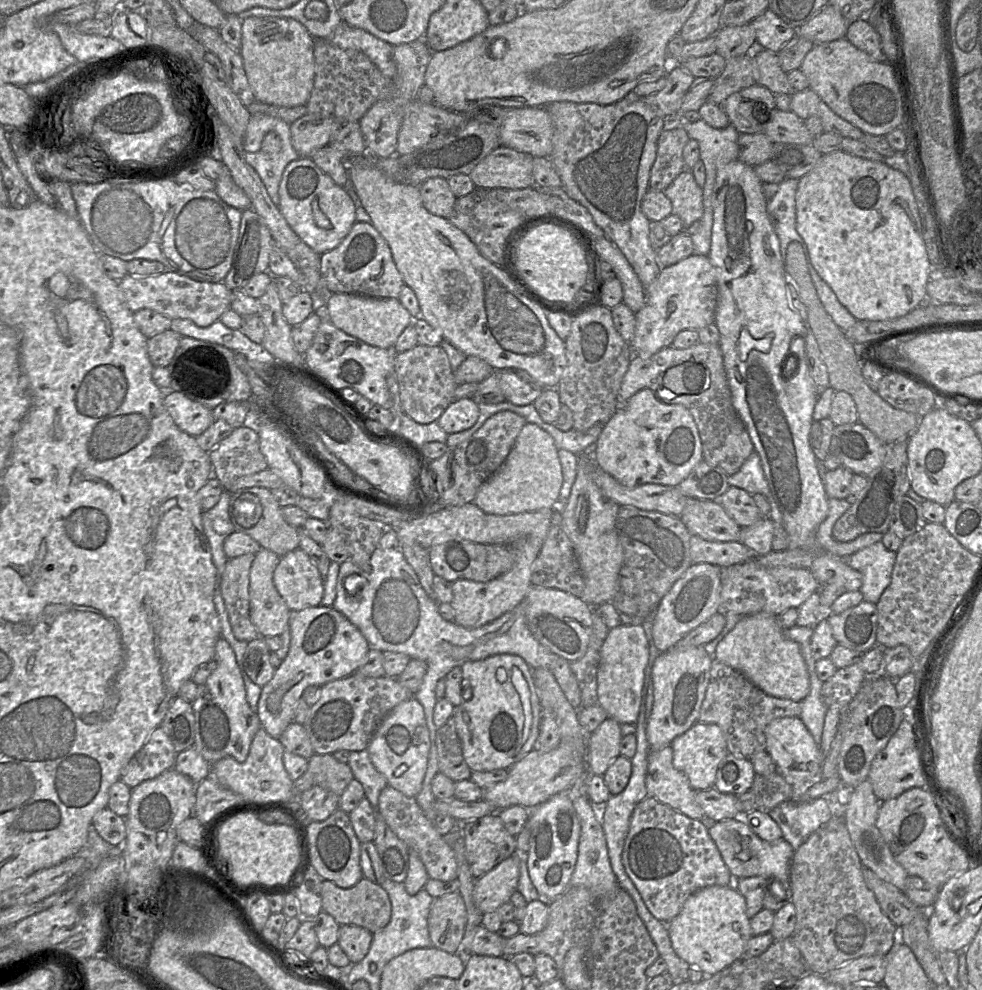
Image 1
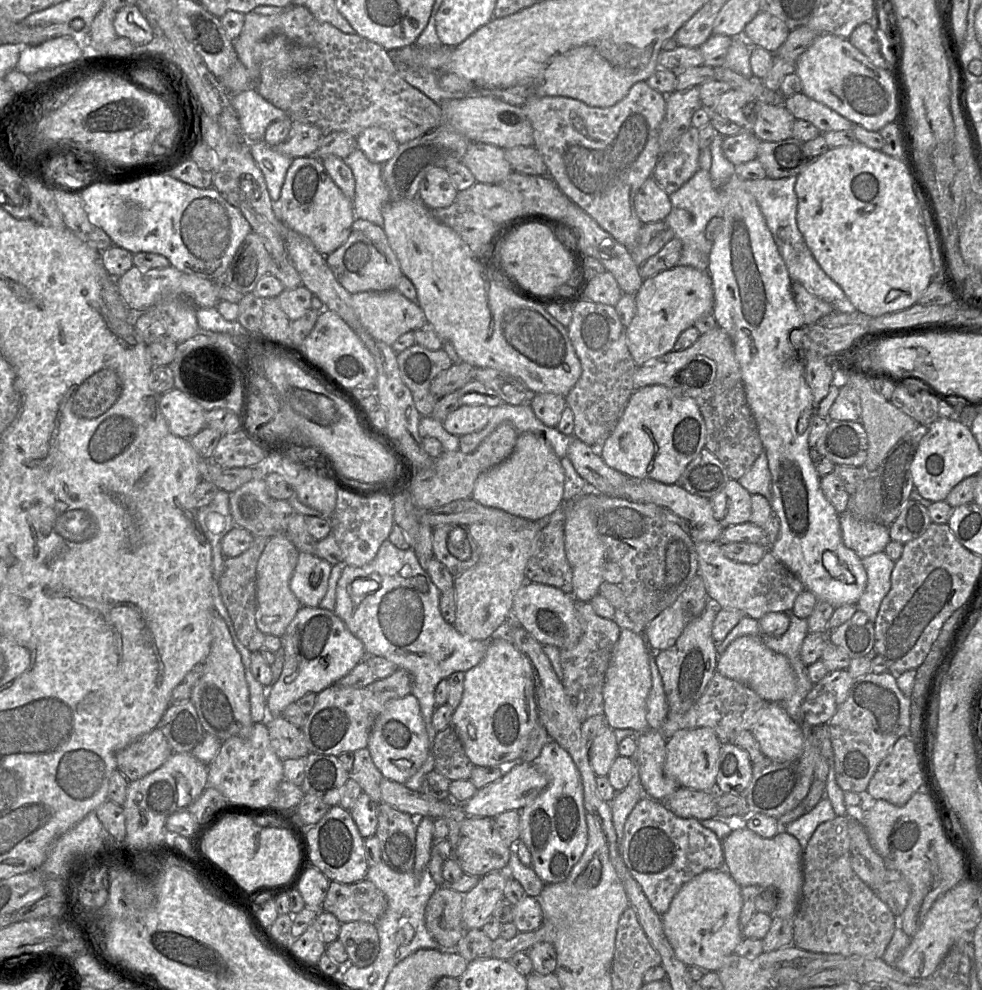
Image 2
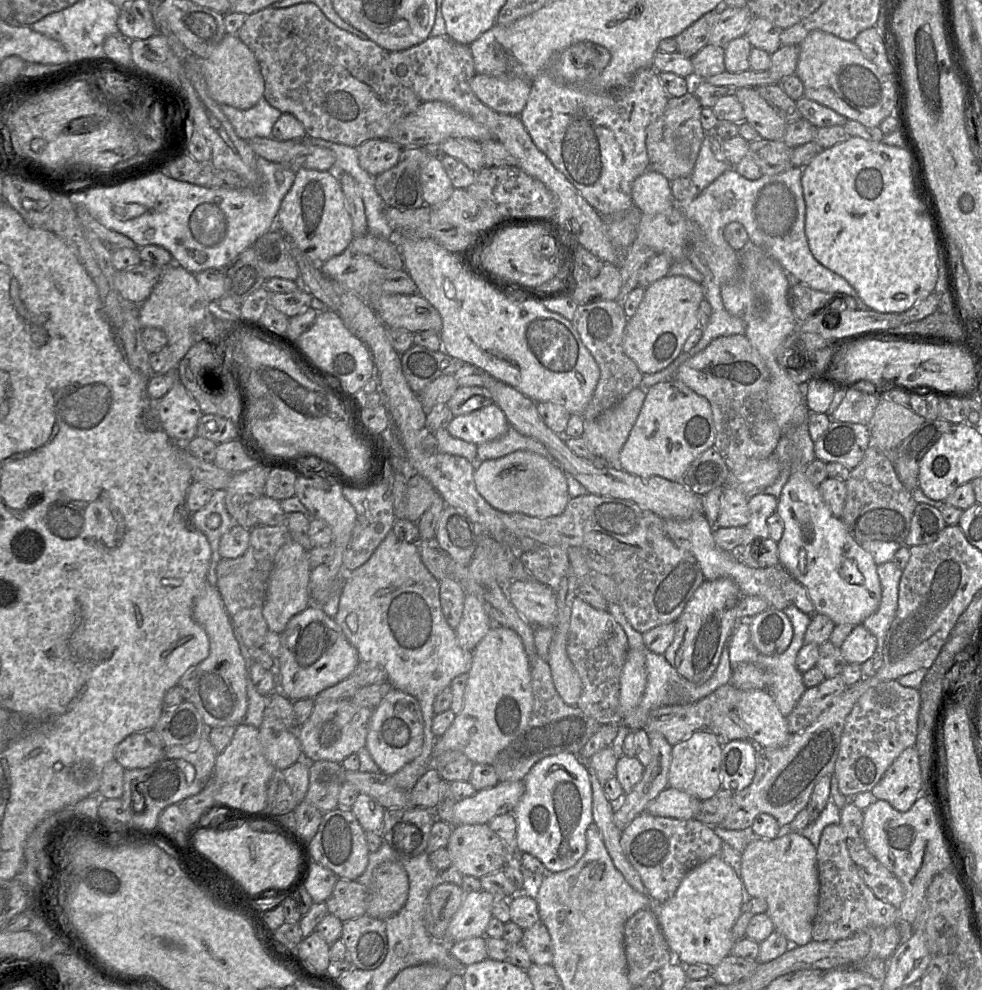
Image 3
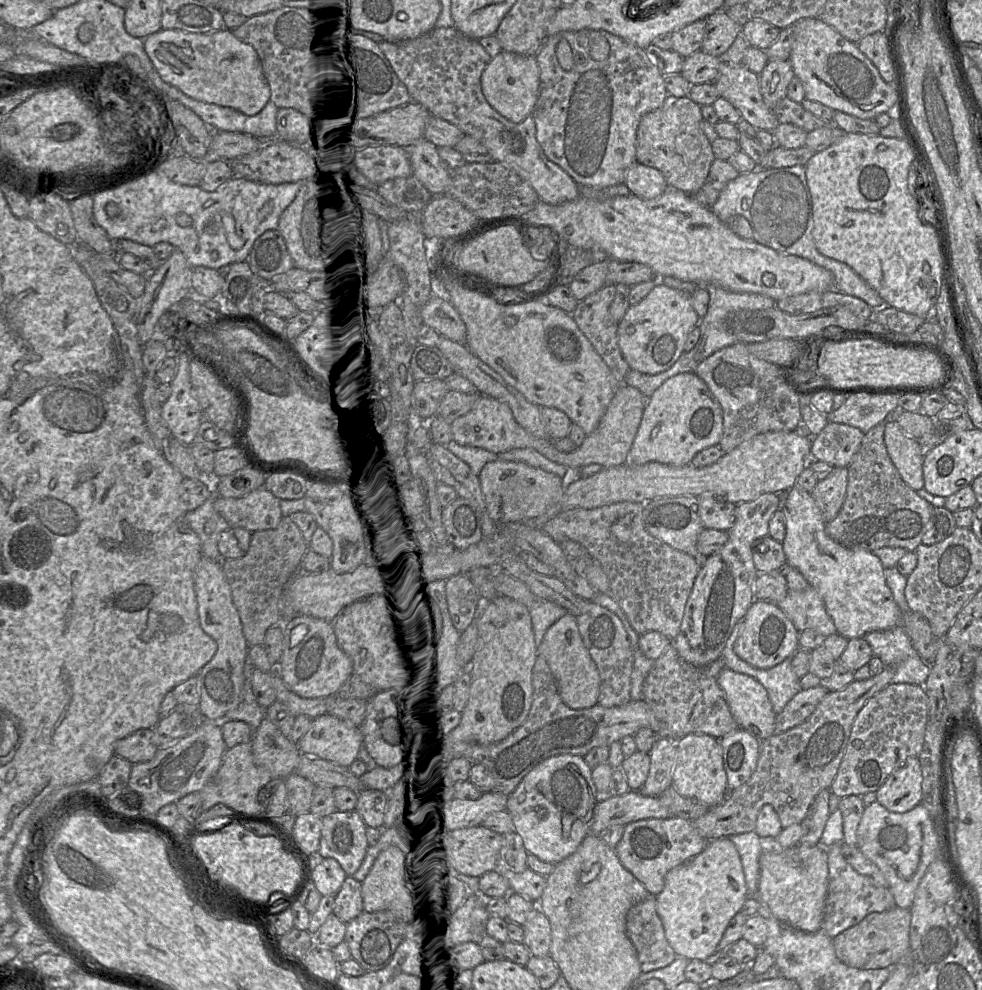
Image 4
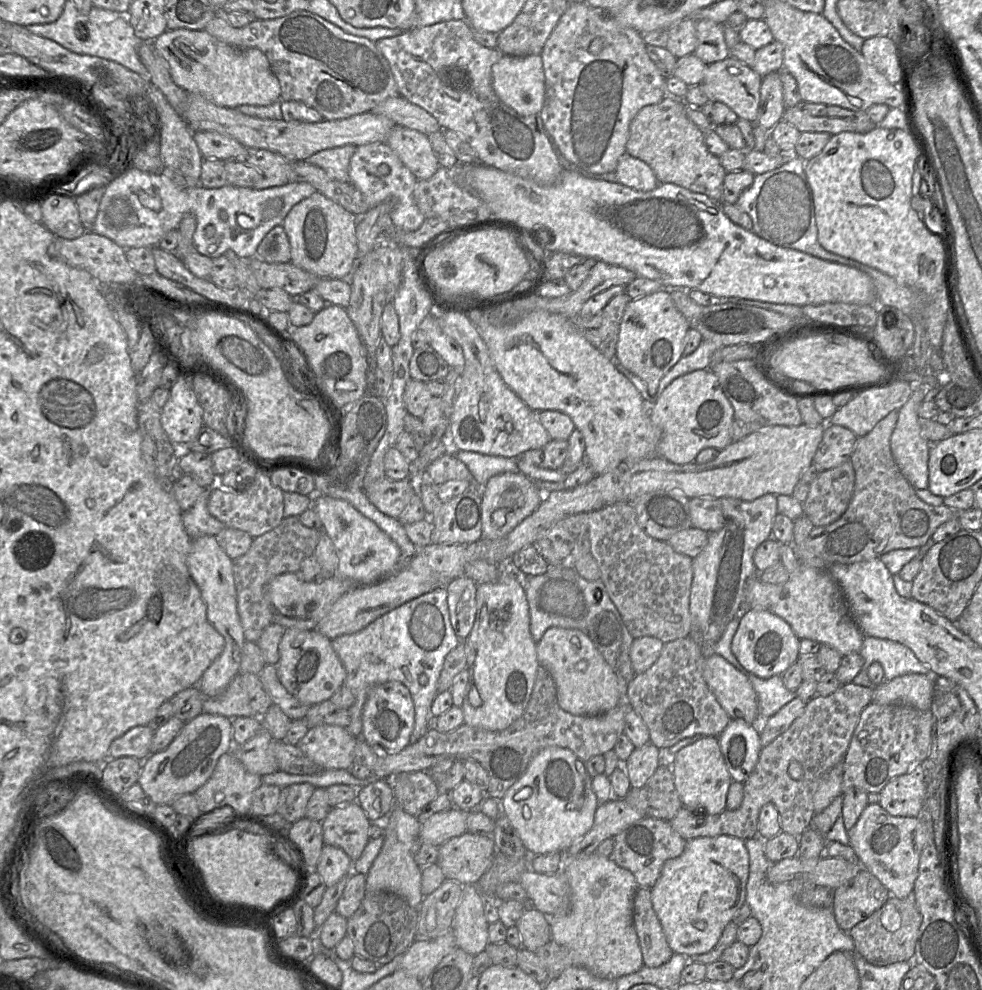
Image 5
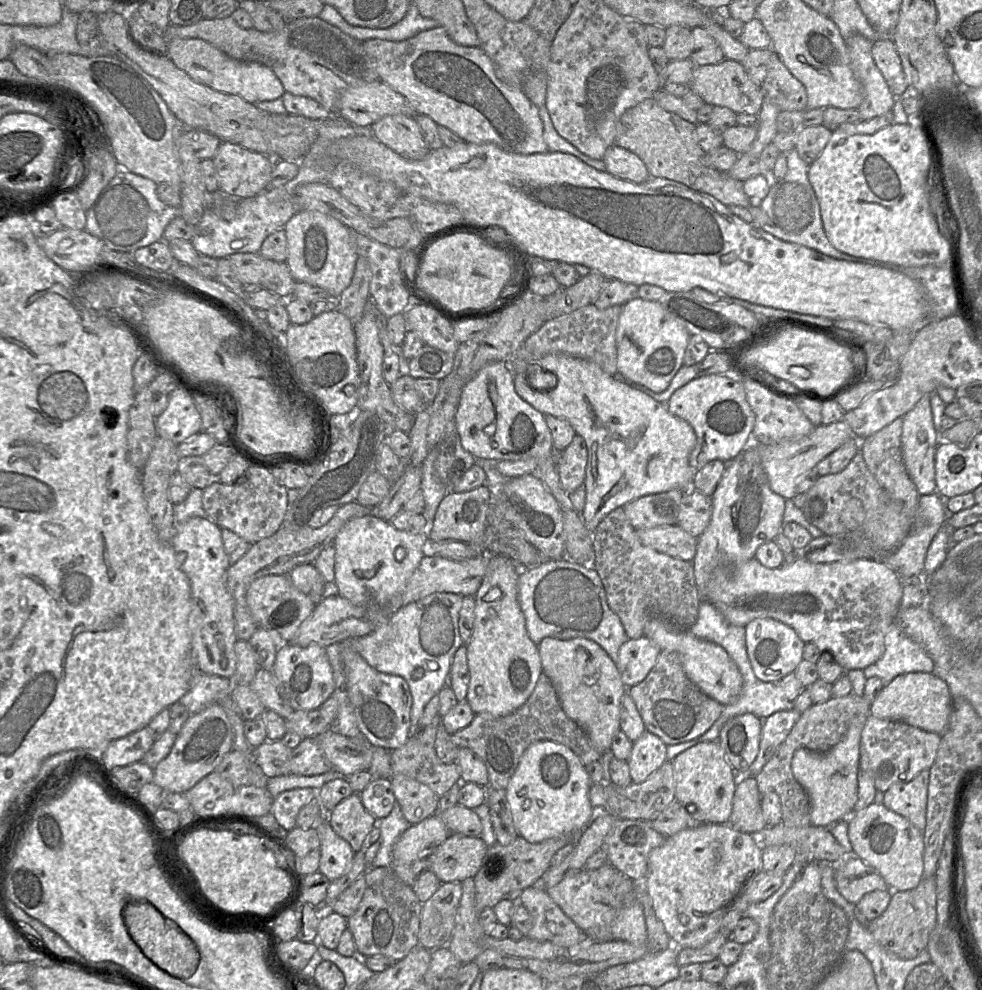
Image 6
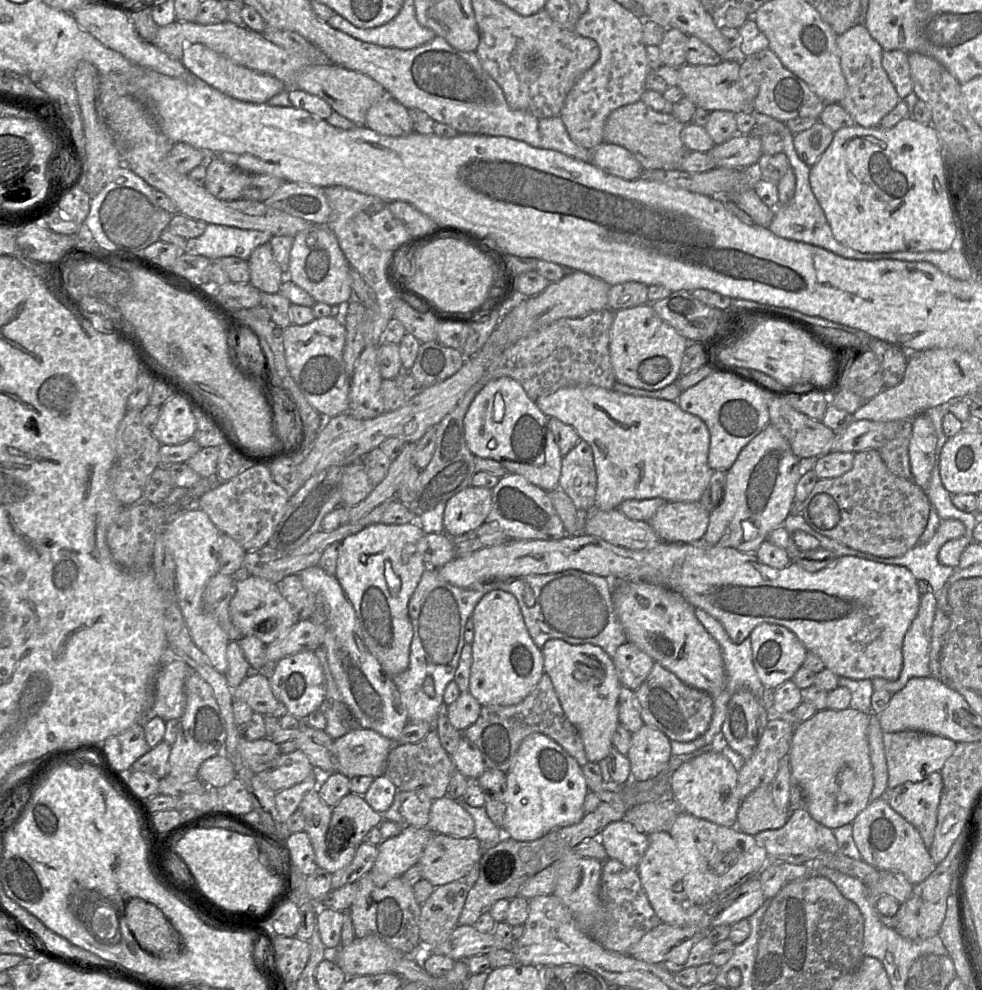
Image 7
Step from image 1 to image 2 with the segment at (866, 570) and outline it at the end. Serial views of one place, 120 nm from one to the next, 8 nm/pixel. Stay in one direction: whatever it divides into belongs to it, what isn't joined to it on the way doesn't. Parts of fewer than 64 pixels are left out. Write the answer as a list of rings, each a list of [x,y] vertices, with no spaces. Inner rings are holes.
[[[884,551],[865,557],[861,561],[867,573],[867,583],[856,607],[874,623],[881,602],[891,588],[891,572],[895,562]]]

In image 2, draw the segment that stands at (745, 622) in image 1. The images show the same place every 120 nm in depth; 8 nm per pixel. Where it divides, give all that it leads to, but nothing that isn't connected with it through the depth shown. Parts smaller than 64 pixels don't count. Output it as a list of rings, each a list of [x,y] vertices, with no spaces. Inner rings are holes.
[[[757,636],[735,639],[719,656],[717,671],[727,678],[748,686],[767,702],[785,701],[795,691],[795,674],[788,659],[768,648]]]

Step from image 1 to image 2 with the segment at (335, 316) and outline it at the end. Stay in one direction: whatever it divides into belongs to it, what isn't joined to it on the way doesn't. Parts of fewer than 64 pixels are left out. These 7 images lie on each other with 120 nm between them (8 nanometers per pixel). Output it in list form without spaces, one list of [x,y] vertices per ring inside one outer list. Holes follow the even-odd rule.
[[[396,289],[383,292],[359,292],[352,294],[353,307],[361,324],[376,340],[392,345],[402,334],[415,331],[426,322],[426,316],[418,303],[407,299]]]

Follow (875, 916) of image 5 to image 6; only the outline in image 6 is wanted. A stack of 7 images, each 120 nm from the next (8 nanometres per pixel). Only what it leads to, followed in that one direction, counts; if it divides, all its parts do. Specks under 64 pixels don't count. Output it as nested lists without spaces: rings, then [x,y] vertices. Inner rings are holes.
[[[923,877],[919,885],[910,890],[892,891],[892,897],[887,909],[868,925],[868,930],[875,940],[887,951],[894,953],[901,959],[913,959],[926,949],[929,936],[937,924],[936,911],[936,880],[933,877]]]

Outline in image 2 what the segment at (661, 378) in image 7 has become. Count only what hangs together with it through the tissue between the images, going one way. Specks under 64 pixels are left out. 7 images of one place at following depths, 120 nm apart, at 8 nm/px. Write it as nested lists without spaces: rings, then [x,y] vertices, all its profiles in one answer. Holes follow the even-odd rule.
[[[677,264],[643,281],[635,294],[635,315],[626,327],[628,350],[636,366],[674,349],[679,335],[702,315],[712,313],[712,281],[708,271]]]

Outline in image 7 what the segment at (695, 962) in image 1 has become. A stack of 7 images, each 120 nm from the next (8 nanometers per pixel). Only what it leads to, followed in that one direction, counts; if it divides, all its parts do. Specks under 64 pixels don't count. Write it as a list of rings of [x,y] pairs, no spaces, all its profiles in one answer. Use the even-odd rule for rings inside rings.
[[[686,812],[668,830],[648,835],[649,846],[636,870],[650,905],[661,923],[709,927],[719,906],[768,863],[768,854],[754,836],[737,827],[724,827]]]

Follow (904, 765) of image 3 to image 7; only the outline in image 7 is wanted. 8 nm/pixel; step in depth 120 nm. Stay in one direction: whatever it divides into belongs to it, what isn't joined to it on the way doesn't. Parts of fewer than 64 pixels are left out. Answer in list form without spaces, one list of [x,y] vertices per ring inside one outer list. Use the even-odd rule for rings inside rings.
[[[933,772],[921,782],[905,782],[896,786],[892,789],[891,798],[888,801],[899,815],[918,830],[928,850],[934,839],[942,788],[943,780],[940,772]]]

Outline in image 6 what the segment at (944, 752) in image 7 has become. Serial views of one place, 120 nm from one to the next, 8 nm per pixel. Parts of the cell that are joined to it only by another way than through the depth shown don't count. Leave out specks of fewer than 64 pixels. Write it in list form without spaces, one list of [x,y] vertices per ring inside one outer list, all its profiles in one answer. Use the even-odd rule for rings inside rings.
[[[869,715],[861,734],[860,769],[873,778],[877,790],[885,792],[894,783],[909,782],[933,765],[941,735],[902,721]]]

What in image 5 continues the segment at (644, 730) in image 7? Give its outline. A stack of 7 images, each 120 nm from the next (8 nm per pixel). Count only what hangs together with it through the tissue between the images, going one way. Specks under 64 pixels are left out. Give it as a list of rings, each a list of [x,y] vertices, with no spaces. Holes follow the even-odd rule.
[[[651,742],[635,748],[622,763],[631,788],[641,788],[653,776],[663,761],[662,751]]]

